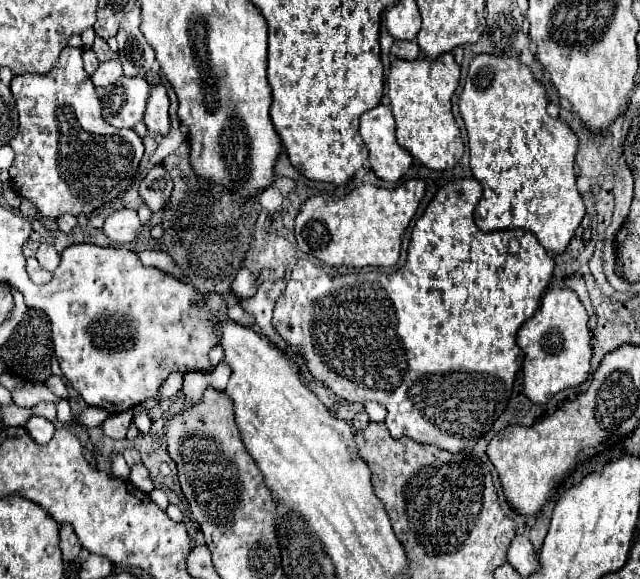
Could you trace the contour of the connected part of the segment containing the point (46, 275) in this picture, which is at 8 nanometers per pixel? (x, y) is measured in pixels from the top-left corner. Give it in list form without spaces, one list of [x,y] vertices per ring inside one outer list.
[[[30,257],[30,259],[26,261],[26,269],[28,269],[28,275],[30,275],[30,279],[32,279],[34,283],[48,283],[48,281],[52,279],[52,273],[46,271],[46,269],[42,269],[42,267],[38,265],[36,257]]]

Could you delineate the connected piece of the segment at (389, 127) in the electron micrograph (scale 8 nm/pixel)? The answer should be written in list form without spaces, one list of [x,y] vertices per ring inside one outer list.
[[[378,105],[362,115],[360,135],[370,151],[370,167],[384,181],[398,181],[410,167],[412,155],[396,141],[390,107]]]

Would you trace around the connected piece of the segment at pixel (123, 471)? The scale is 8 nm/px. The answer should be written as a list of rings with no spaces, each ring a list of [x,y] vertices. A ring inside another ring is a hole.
[[[114,455],[112,457],[112,475],[120,477],[120,479],[124,479],[124,477],[130,475],[130,467],[126,465],[126,461],[124,461],[122,455]]]

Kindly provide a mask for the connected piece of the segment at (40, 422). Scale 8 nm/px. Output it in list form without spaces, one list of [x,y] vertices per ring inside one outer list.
[[[32,417],[28,423],[26,423],[26,431],[30,433],[30,437],[36,441],[36,443],[48,443],[54,435],[54,425],[44,419],[44,417]]]

